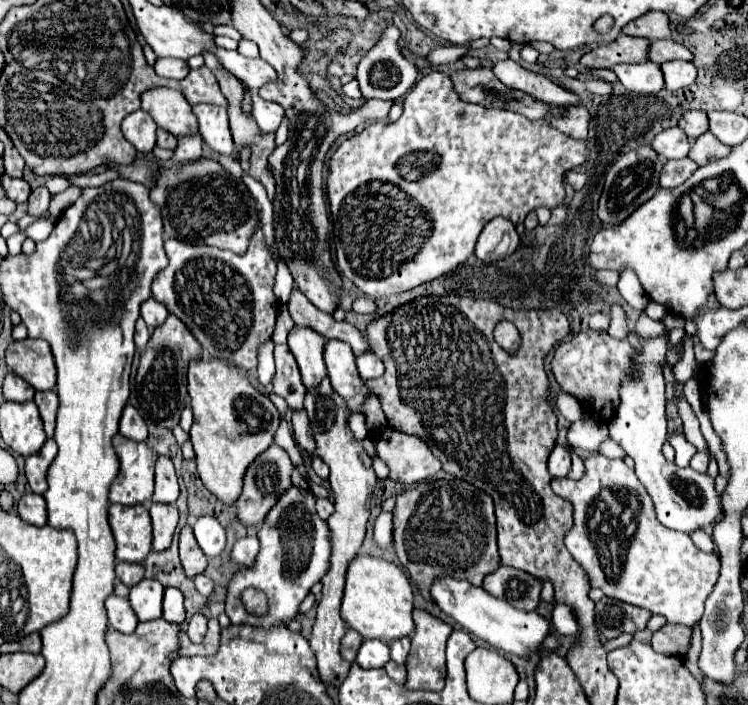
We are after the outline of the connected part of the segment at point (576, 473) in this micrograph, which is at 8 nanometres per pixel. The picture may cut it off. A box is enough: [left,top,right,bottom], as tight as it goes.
[566,447,584,479]

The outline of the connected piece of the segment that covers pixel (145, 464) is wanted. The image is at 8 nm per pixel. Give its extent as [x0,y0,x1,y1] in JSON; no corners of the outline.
[110,433,156,505]

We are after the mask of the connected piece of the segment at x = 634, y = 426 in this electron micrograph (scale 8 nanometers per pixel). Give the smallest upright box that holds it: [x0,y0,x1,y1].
[610,337,724,531]

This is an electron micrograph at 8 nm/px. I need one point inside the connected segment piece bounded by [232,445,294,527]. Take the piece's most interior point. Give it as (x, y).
(268, 477)

